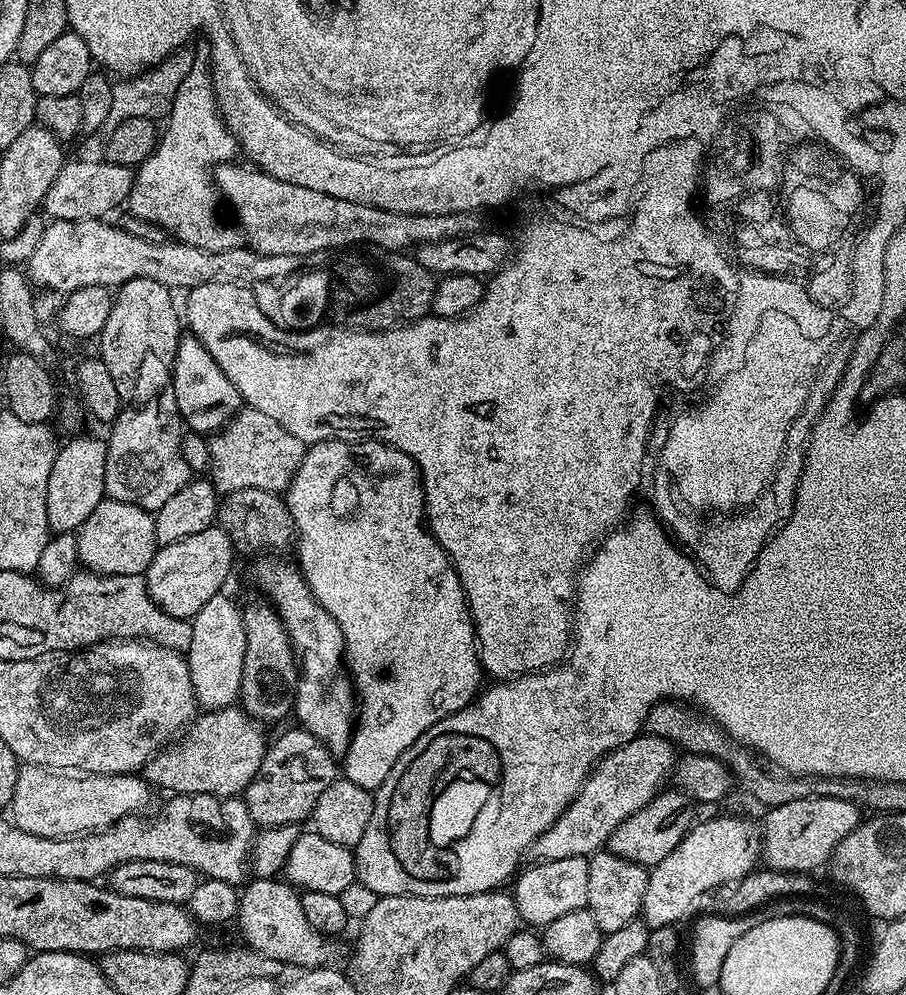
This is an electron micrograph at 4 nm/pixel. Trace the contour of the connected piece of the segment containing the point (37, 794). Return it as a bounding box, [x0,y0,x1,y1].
[10,764,150,838]

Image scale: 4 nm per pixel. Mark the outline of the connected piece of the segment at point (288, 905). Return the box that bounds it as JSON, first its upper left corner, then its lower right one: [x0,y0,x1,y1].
[238,878,337,970]

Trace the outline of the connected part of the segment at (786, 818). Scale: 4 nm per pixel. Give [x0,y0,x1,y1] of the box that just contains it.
[762,796,862,873]

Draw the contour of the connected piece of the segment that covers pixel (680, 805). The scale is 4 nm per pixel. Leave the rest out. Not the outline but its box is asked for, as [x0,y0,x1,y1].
[607,790,694,870]

